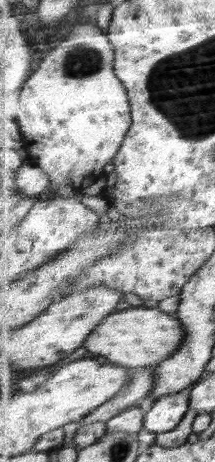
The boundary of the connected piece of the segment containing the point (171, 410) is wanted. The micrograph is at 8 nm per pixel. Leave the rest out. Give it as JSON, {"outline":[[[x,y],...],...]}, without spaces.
{"outline":[[[193,390],[164,396],[158,399],[147,413],[145,428],[152,433],[166,433],[176,429],[191,410]]]}

